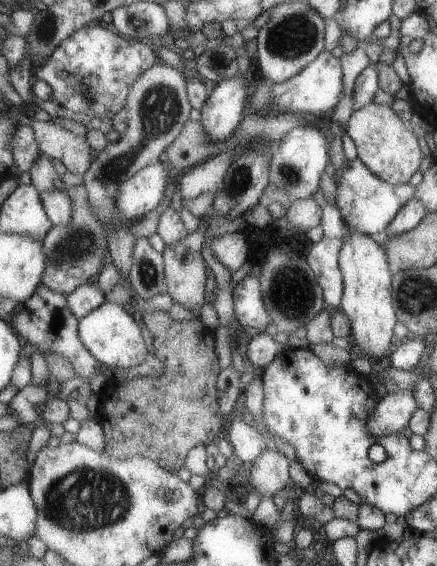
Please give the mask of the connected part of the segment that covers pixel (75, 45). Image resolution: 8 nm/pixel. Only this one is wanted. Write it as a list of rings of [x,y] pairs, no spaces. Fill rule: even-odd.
[[[104,24],[82,27],[70,38],[67,38],[47,62],[33,67],[32,79],[38,78],[45,81],[51,87],[52,95],[46,102],[32,96],[29,108],[40,108],[53,119],[75,121],[84,125],[87,130],[96,129],[105,134],[111,132],[111,130],[113,131],[113,116],[124,111],[133,84],[146,71],[159,64],[159,57],[153,52],[153,48],[149,44],[137,39],[129,40],[119,33],[113,34],[113,32],[104,28]]]

